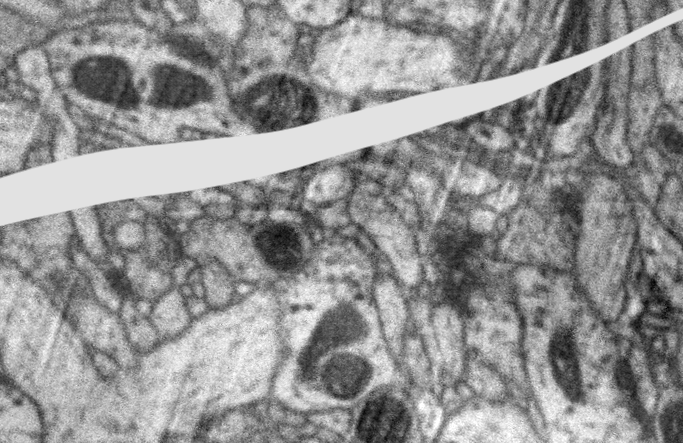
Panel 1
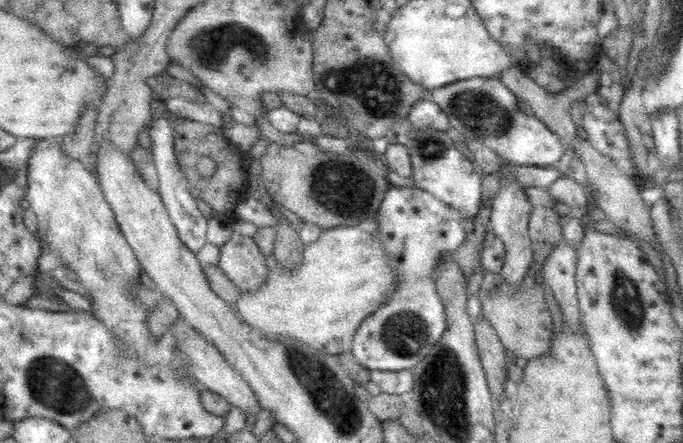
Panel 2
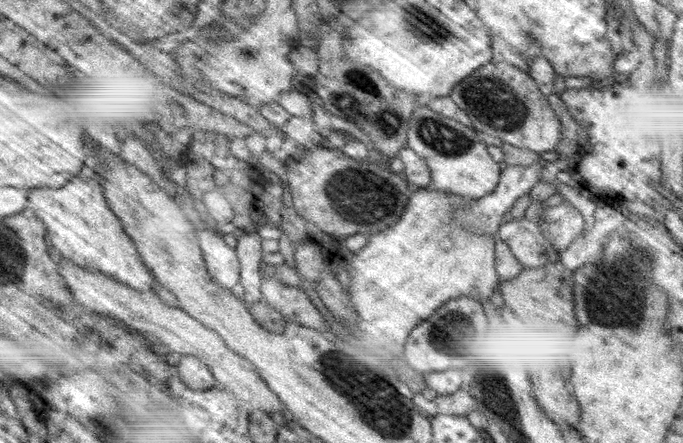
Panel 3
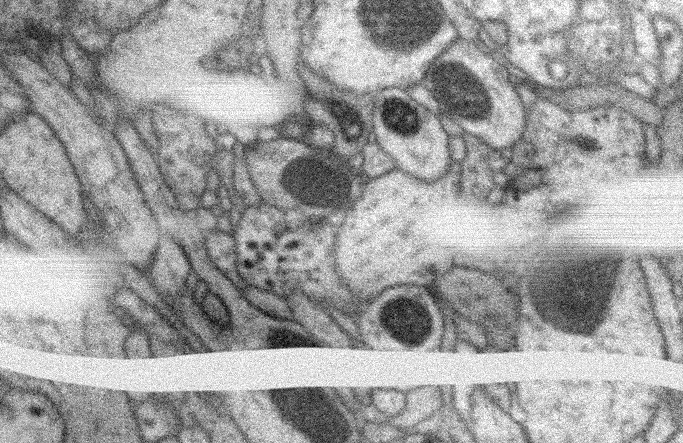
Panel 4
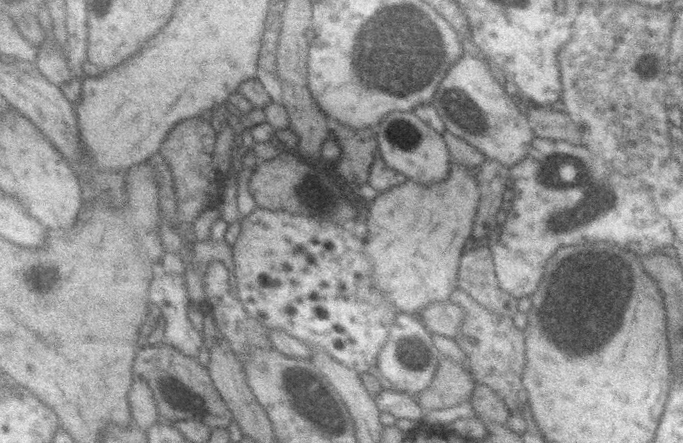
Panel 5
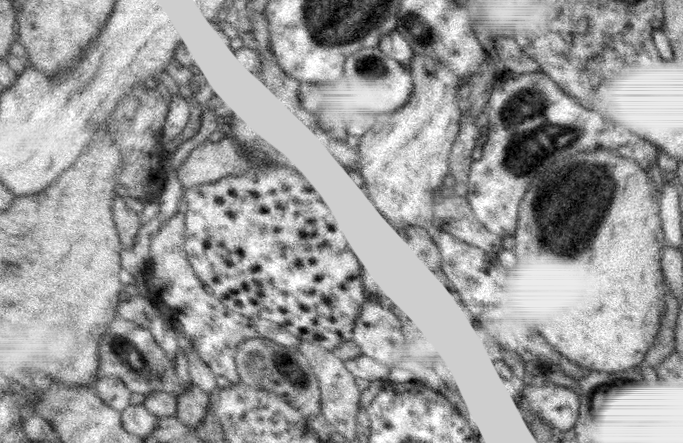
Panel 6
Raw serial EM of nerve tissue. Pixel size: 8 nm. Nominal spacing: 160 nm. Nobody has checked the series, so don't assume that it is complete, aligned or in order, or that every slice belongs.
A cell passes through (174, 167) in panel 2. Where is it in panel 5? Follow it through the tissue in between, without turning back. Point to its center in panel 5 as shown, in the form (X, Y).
(169, 293)

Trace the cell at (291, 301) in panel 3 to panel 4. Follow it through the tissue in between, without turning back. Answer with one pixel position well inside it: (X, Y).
(278, 305)

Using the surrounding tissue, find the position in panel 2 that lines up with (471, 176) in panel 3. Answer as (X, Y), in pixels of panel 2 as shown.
(447, 178)

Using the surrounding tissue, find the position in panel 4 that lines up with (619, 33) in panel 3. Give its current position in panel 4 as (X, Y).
(594, 43)

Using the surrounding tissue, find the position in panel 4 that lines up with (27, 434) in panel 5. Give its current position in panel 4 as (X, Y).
(21, 441)

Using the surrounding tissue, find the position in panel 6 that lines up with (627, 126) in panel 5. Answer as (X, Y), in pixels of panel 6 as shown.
(601, 46)

